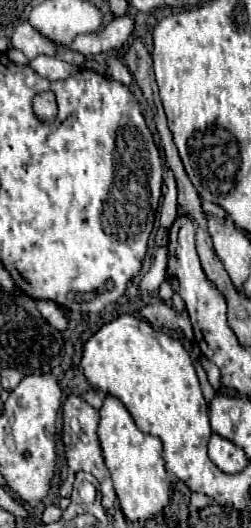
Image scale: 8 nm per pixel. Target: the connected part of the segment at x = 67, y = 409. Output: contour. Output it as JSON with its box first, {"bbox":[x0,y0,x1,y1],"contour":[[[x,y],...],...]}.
{"bbox":[61,396,117,510],"contour":[[[69,396],[63,404],[63,432],[61,432],[61,438],[63,438],[63,446],[65,446],[65,460],[67,460],[67,478],[65,482],[61,484],[61,496],[69,498],[71,496],[71,488],[73,488],[73,480],[75,480],[75,474],[79,470],[85,470],[85,472],[91,472],[99,484],[101,484],[101,496],[103,496],[103,508],[109,510],[113,508],[117,496],[115,496],[115,490],[113,490],[113,482],[111,482],[111,474],[103,462],[103,456],[101,456],[101,448],[99,448],[99,438],[95,434],[97,430],[97,424],[99,424],[99,412],[89,406],[81,396]]]}

